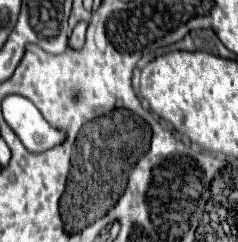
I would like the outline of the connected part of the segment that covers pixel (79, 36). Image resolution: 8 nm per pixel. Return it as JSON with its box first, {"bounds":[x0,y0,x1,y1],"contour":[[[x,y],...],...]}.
{"bounds":[69,22,87,50],"contour":[[[79,22],[79,24],[75,26],[75,30],[73,30],[71,38],[69,38],[69,46],[71,46],[73,50],[77,50],[77,48],[81,48],[81,46],[85,44],[86,30],[87,24],[85,24],[85,22]]]}

